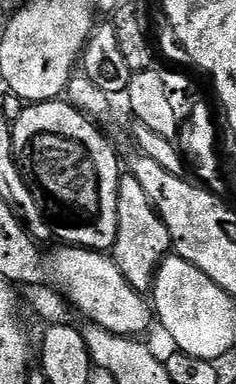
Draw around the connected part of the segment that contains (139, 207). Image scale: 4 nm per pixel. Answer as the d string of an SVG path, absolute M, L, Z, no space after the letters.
M122 175L117 188L117 240L111 249L113 261L137 292L148 293L152 289L157 270L170 255L171 241L167 226L147 198L147 190L134 176Z

